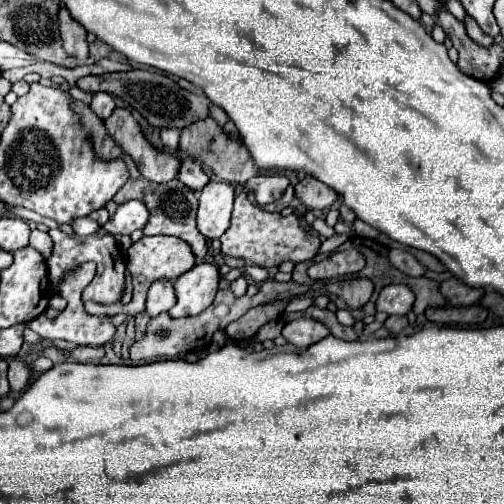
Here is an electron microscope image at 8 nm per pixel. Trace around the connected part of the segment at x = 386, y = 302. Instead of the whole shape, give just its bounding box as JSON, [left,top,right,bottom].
[377,284,415,314]

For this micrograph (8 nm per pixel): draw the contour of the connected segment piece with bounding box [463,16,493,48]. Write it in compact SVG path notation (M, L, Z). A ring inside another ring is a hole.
M465 16L465 28L467 28L467 34L469 34L469 38L473 40L473 42L477 42L479 46L483 46L483 48L487 48L487 46L491 46L493 44L493 38L491 36L487 36L479 26L477 26L477 22L471 18L471 16Z

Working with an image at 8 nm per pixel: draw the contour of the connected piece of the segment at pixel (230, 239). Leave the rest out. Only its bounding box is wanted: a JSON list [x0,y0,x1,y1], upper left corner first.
[221,194,321,268]

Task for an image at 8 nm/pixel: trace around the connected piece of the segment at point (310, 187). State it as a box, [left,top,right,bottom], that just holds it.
[295,176,339,210]

